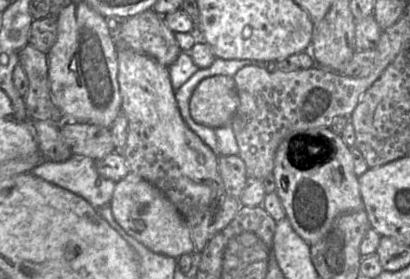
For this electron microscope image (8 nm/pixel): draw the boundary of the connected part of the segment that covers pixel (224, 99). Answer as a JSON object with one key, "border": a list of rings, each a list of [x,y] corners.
{"border":[[[214,75],[199,82],[193,91],[190,114],[195,122],[213,129],[231,124],[238,107],[234,78]]]}

